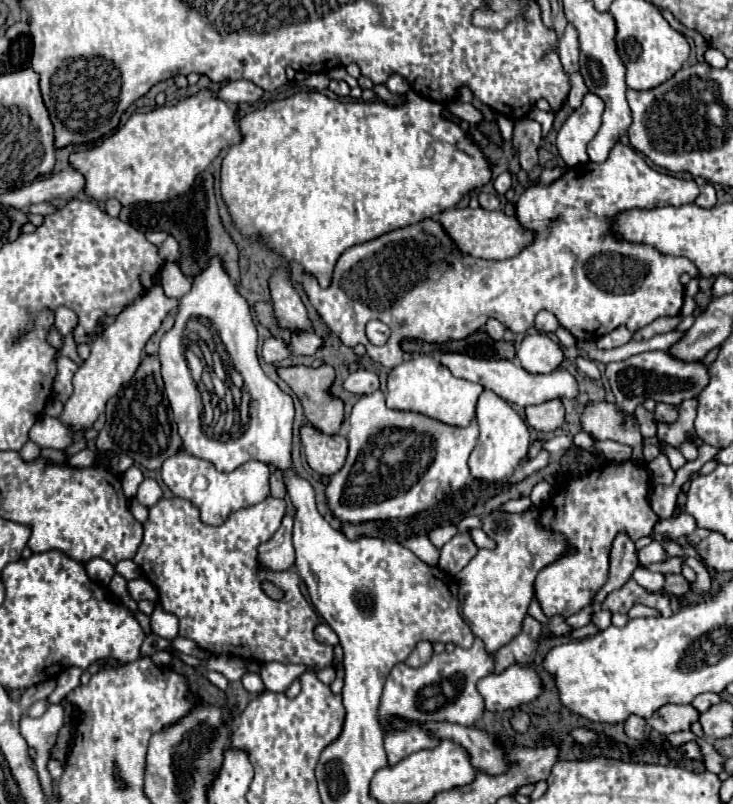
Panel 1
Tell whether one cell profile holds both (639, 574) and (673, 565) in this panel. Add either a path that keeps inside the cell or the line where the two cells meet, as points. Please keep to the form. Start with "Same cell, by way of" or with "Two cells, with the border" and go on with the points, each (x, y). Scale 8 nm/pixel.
Two cells, with the border (642, 567), (643, 569), (653, 571), (653, 573), (663, 573), (663, 575), (665, 575)

